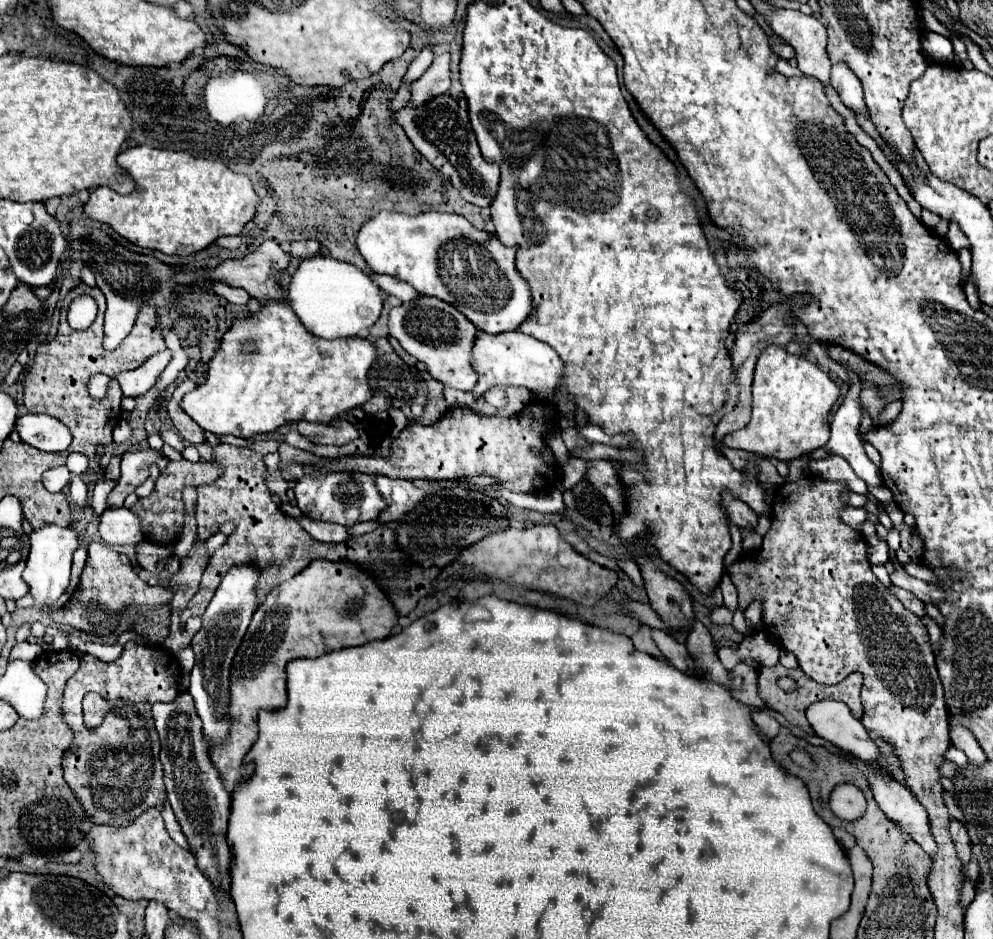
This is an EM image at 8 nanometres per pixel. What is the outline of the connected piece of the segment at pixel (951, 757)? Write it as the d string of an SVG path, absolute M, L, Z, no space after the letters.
M950 746L950 748L946 751L944 756L946 760L952 761L959 765L960 767L964 767L968 764L968 758L960 749L955 748L954 746Z

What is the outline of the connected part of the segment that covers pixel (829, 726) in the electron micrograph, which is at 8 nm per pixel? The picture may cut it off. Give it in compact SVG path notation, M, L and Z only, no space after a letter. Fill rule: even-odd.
M836 700L814 702L806 710L806 718L816 736L832 742L840 750L866 762L878 762L882 758L878 746L870 740L868 730L850 714L846 704Z

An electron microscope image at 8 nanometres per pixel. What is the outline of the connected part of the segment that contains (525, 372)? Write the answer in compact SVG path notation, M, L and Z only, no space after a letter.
M520 330L502 332L502 334L480 332L474 342L472 364L474 364L476 372L480 374L480 380L472 392L456 391L444 385L444 397L450 408L470 408L475 399L484 395L484 392L490 390L492 386L524 386L530 392L550 394L560 386L560 382L564 378L564 362L560 360L556 350L528 334L522 334Z

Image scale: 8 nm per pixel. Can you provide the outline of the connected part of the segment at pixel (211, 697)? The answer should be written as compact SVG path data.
M250 564L234 566L228 570L224 580L220 582L206 614L202 618L202 628L192 638L192 650L196 654L196 664L190 672L190 688L188 692L194 698L196 712L202 720L202 732L208 740L226 740L230 722L228 722L228 676L232 658L242 642L242 636L250 624L256 604L256 582L258 582L258 568Z

